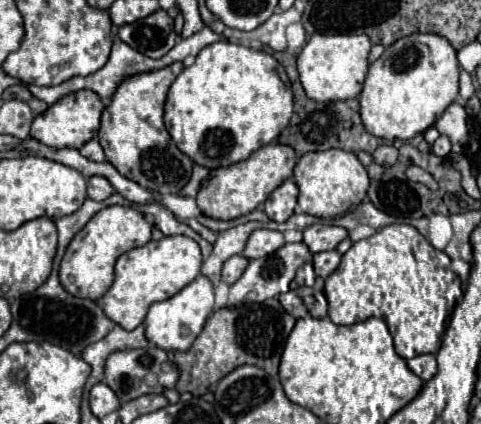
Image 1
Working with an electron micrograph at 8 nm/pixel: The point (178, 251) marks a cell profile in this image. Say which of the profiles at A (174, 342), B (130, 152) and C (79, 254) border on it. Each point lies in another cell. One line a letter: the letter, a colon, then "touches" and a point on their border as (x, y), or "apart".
A: touches (168, 298)
B: apart
C: touches (115, 264)

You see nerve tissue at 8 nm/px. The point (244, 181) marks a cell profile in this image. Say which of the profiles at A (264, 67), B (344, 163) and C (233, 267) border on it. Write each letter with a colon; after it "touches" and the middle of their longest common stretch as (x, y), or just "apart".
A: touches (245, 158)
B: touches (294, 166)
C: apart

